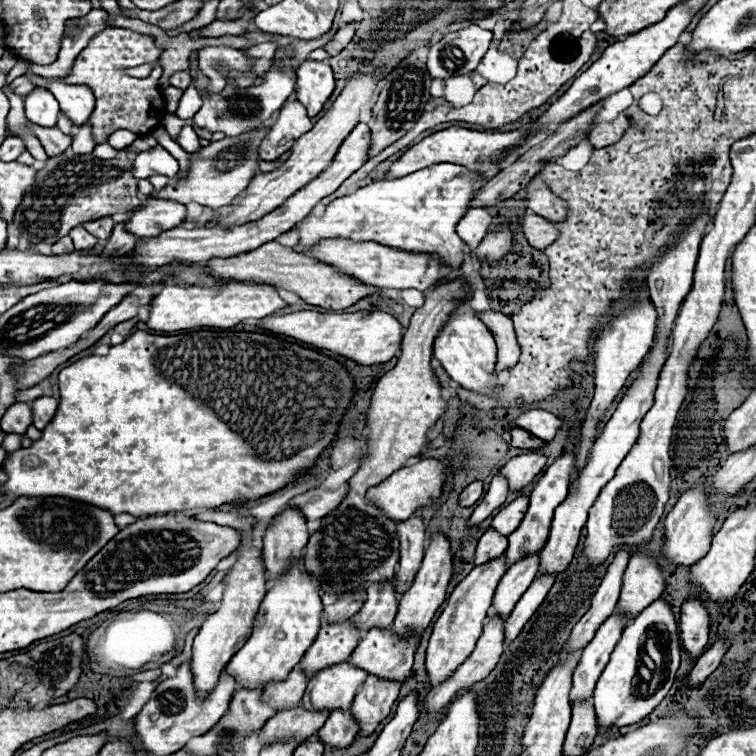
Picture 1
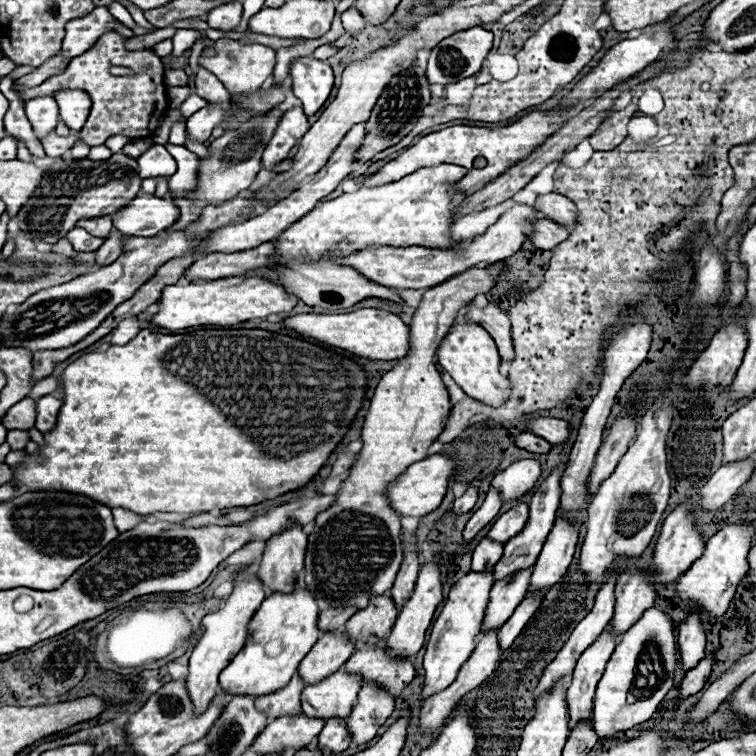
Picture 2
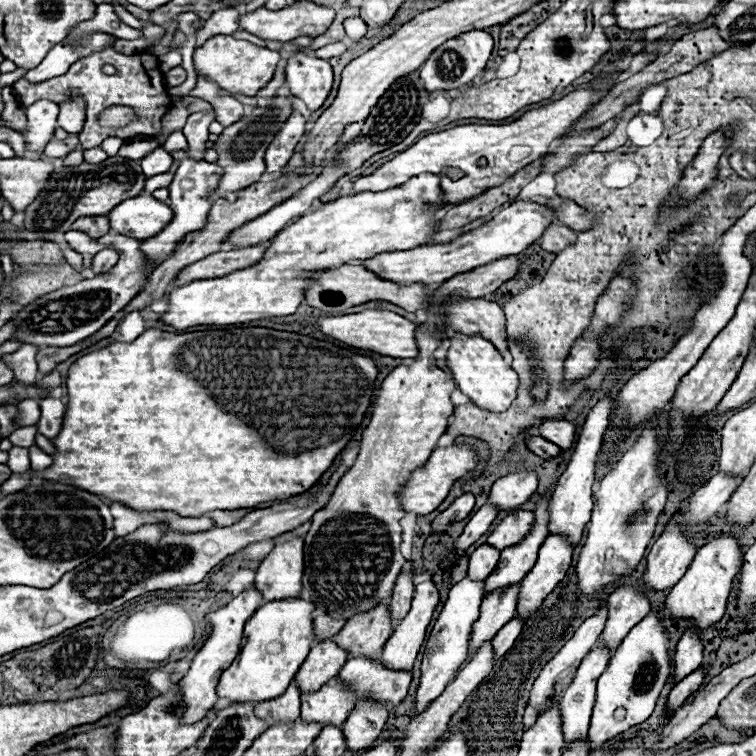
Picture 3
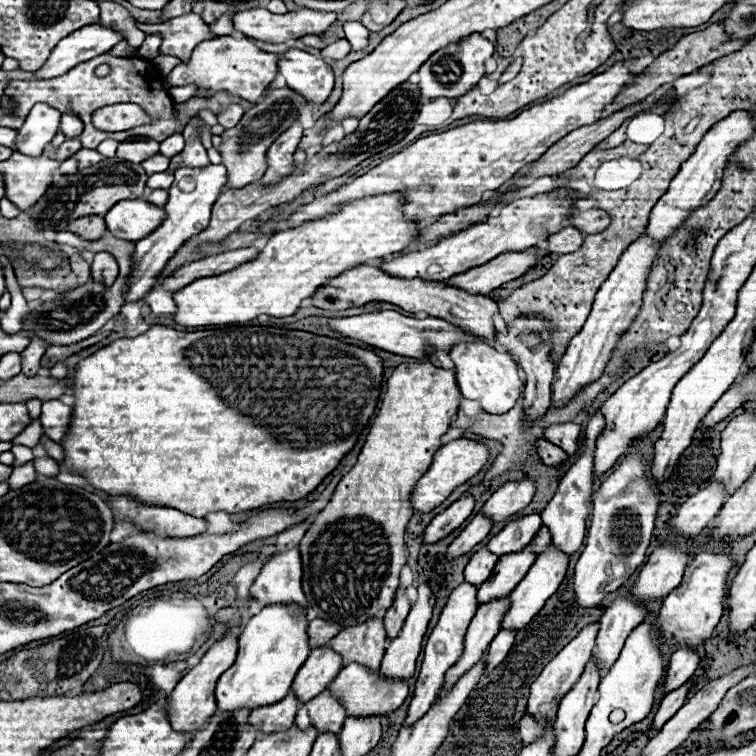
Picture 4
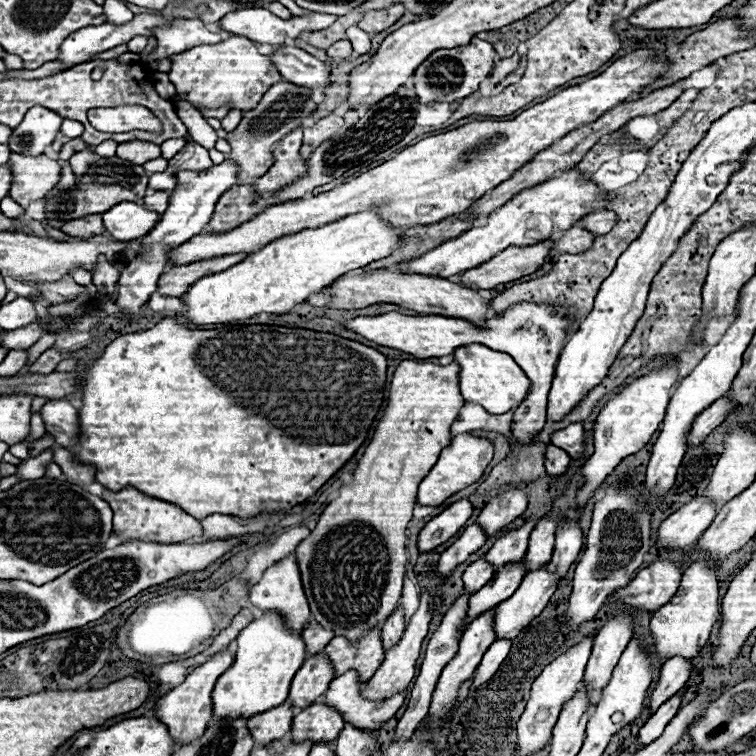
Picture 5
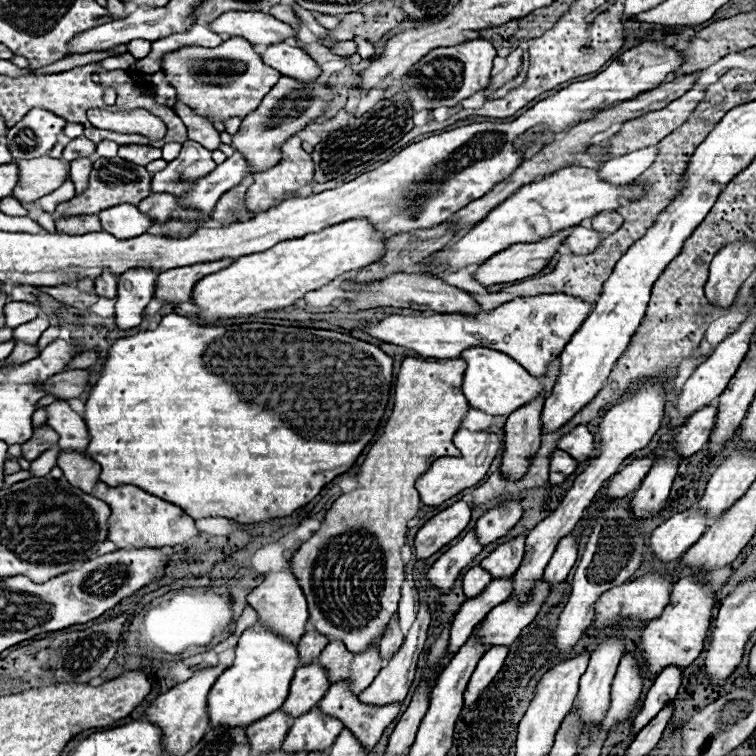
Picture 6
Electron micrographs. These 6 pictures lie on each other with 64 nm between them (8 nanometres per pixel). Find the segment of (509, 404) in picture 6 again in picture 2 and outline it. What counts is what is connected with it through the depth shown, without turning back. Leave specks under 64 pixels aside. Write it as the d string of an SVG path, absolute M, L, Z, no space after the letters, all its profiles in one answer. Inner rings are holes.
M456 322L438 346L438 364L456 380L456 384L472 398L490 406L500 406L508 398L508 378L500 376L500 356L492 336L474 322Z

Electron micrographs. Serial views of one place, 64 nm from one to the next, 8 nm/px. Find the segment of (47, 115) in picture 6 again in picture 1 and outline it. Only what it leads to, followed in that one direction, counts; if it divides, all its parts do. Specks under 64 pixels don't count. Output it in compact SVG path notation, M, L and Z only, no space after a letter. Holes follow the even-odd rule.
M34 88L24 98L24 108L26 108L28 120L32 120L34 124L44 124L44 126L54 126L60 112L56 98L44 88Z

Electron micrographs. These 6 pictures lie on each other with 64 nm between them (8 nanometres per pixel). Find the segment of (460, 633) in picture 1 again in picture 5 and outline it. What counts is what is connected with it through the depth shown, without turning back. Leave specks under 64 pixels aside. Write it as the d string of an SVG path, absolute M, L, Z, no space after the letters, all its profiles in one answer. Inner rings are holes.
M462 590L462 594L456 598L456 602L450 606L450 610L444 614L438 630L432 634L432 638L428 640L428 646L426 646L426 658L420 666L420 674L414 682L414 690L412 690L412 698L408 702L408 708L404 712L404 716L400 718L398 726L396 726L396 740L400 740L400 736L412 736L412 732L418 728L420 720L426 718L428 710L430 710L430 702L432 702L432 694L434 694L434 688L438 684L438 678L444 670L444 666L456 656L458 652L458 646L460 646L460 632L462 632L462 626L466 624L466 618L468 618L468 600L470 600L470 592Z

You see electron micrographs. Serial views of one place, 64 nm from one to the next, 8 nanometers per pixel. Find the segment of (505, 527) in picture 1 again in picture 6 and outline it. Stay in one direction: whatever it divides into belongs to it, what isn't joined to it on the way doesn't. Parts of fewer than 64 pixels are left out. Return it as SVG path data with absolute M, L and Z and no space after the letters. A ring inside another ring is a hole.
M520 534L508 542L502 542L480 564L492 574L492 578L512 576L524 558L524 542L526 542L526 534Z

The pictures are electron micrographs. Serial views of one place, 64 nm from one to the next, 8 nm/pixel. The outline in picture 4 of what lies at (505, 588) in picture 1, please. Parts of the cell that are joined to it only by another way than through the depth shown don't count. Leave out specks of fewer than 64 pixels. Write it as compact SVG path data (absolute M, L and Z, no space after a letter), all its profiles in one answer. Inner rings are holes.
M510 596L504 598L496 598L490 600L486 604L478 606L476 616L470 622L470 628L466 632L466 640L464 640L464 654L460 658L460 662L456 662L448 674L446 674L446 684L440 692L440 696L444 696L444 692L448 688L452 688L452 684L472 666L476 664L476 660L480 660L480 656L488 650L488 644L492 642L492 636L496 636L496 632L500 632L502 620L506 616L506 612L510 610Z

